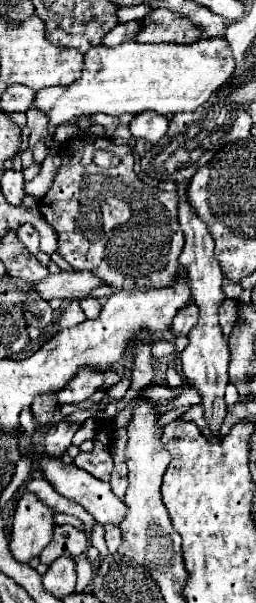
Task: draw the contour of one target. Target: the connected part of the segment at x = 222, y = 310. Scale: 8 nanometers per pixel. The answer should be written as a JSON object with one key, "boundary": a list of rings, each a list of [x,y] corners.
{"boundary":[[[225,298],[219,308],[219,324],[225,338],[229,338],[231,330],[235,326],[235,320],[237,320],[237,300]]]}

